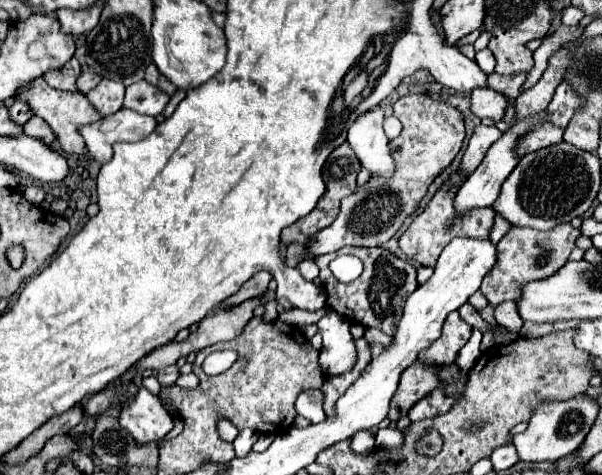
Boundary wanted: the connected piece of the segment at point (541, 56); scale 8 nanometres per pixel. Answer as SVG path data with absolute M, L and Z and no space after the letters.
M561 25L554 33L549 34L543 40L542 45L533 52L534 66L527 75L527 80L522 87L521 92L528 90L538 82L547 67L548 58L561 48L564 44L578 38L584 31L584 28L577 26Z

